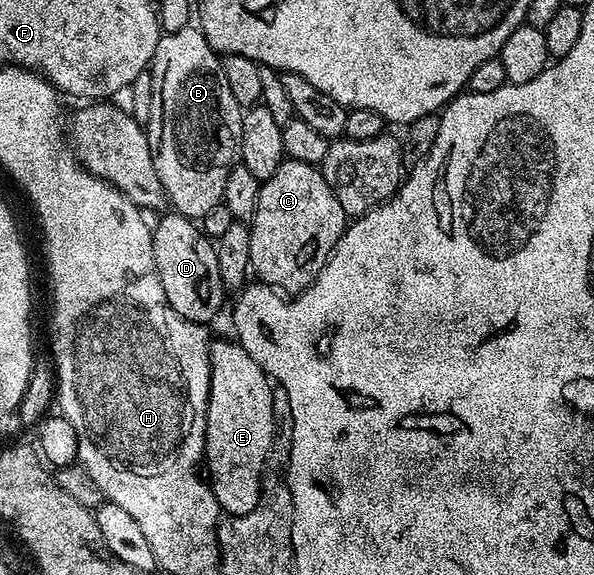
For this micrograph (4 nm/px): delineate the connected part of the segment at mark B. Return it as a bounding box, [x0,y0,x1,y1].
[145,26,244,218]

